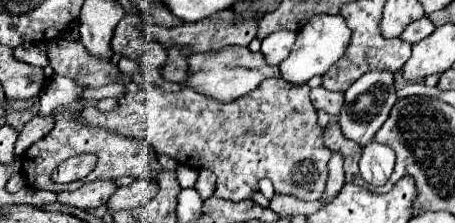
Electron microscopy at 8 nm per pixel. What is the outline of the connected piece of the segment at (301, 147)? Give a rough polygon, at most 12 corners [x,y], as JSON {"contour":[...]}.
{"contour":[[147,85],[87,123],[211,169],[215,195],[317,201],[331,151],[309,85],[231,103]]}

